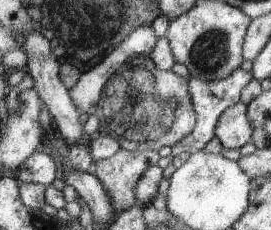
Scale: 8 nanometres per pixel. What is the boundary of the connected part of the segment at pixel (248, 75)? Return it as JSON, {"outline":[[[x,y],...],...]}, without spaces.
{"outline":[[[241,68],[234,70],[227,78],[221,80],[202,81],[201,79],[188,76],[188,91],[193,101],[196,125],[185,138],[179,141],[179,144],[172,146],[172,156],[177,156],[177,154],[181,154],[181,152],[194,153],[201,151],[205,144],[215,136],[214,130],[223,111],[240,101],[242,90],[249,84],[252,78],[252,71],[245,71]]]}

